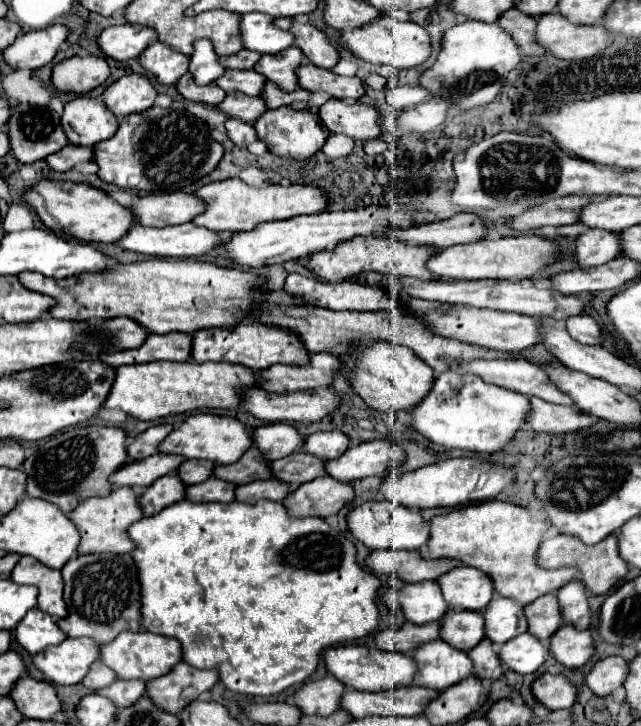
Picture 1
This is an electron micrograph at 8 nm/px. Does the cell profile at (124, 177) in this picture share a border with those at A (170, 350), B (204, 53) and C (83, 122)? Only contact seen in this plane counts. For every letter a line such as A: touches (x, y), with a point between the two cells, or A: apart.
A: apart
B: apart
C: touches (108, 137)

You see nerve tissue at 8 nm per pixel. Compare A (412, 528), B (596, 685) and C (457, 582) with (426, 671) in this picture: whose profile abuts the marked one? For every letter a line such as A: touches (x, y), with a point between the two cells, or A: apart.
A: apart
B: apart
C: apart

